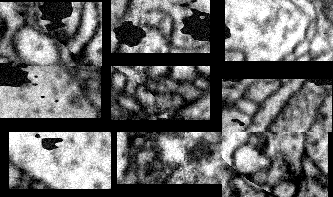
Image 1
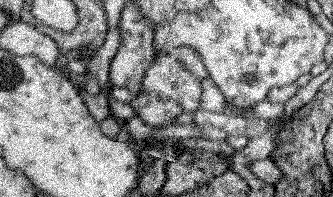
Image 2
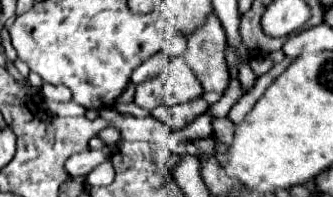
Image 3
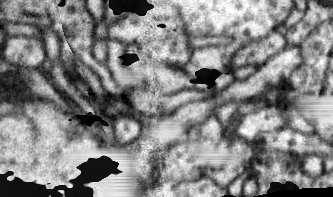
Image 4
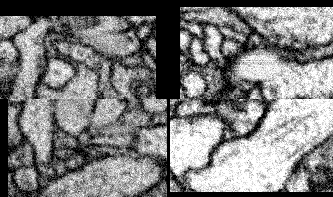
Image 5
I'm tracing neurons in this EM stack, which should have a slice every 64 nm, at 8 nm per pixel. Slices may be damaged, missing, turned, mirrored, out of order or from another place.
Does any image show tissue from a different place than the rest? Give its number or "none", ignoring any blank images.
5

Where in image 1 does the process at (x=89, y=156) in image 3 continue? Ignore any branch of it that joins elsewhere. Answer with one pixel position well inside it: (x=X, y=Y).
(x=248, y=161)

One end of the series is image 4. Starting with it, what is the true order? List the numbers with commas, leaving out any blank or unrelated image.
4, 1, 2, 3

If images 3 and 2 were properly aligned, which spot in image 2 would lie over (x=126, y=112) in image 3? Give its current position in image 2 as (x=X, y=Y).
(x=210, y=114)

